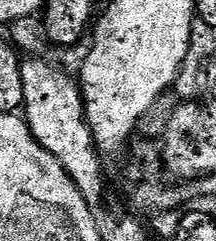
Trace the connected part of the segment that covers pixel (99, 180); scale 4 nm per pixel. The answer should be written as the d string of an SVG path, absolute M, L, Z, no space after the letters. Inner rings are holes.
M28 58L20 65L22 70L23 115L28 121L28 129L34 138L70 174L74 186L86 198L86 202L99 206L104 200L104 168L100 165L101 153L94 147L92 131L84 119L84 97L80 95L80 85L72 80L67 71L44 58Z

